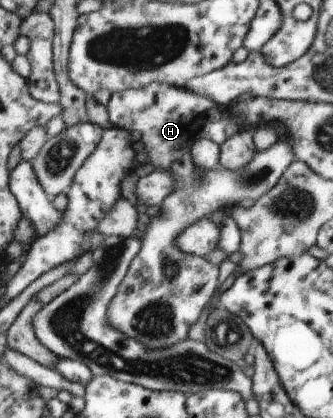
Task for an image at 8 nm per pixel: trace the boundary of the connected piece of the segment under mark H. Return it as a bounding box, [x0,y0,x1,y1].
[106,82,295,349]

